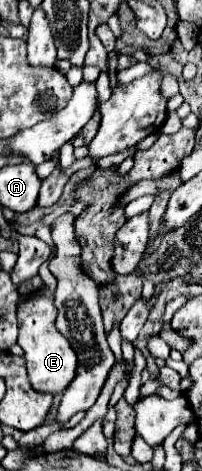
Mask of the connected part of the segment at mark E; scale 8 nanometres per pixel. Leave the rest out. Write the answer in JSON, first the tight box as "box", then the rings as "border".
{"box":[17,292,77,392],"border":[[[41,292],[27,294],[17,304],[17,320],[19,320],[19,340],[17,344],[25,350],[27,360],[27,374],[31,380],[31,386],[41,392],[63,392],[67,384],[75,376],[77,368],[77,356],[67,342],[55,328],[55,316],[57,308],[53,304],[53,298],[43,296]]]}

